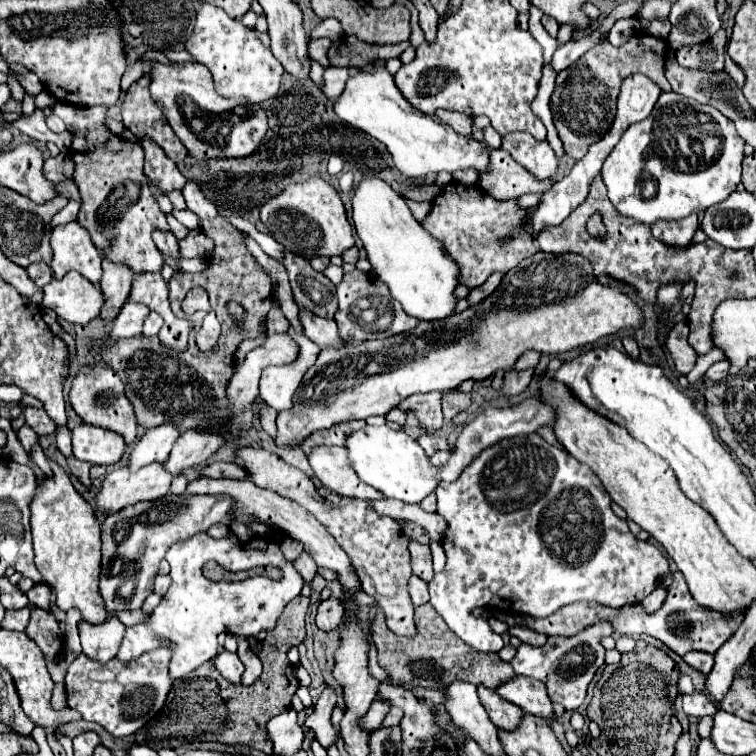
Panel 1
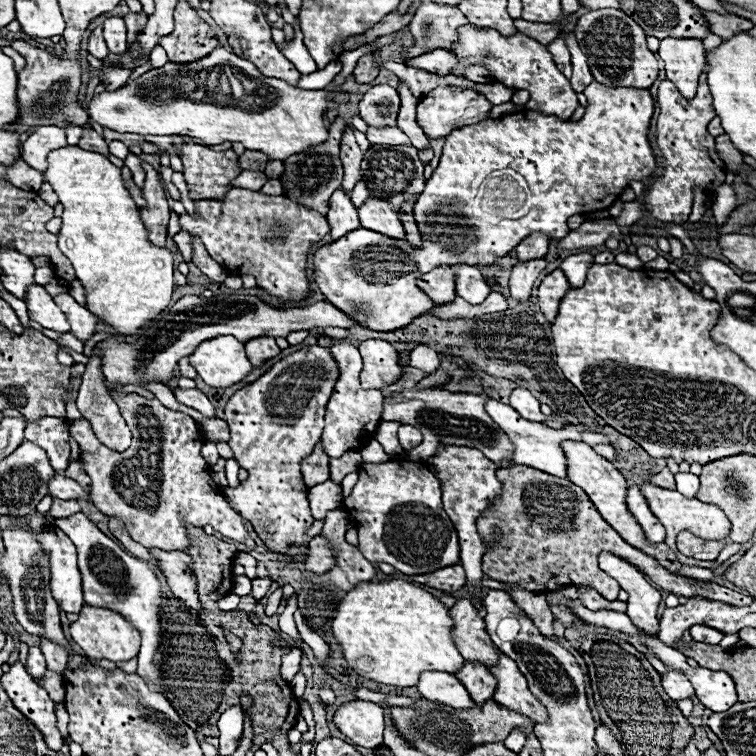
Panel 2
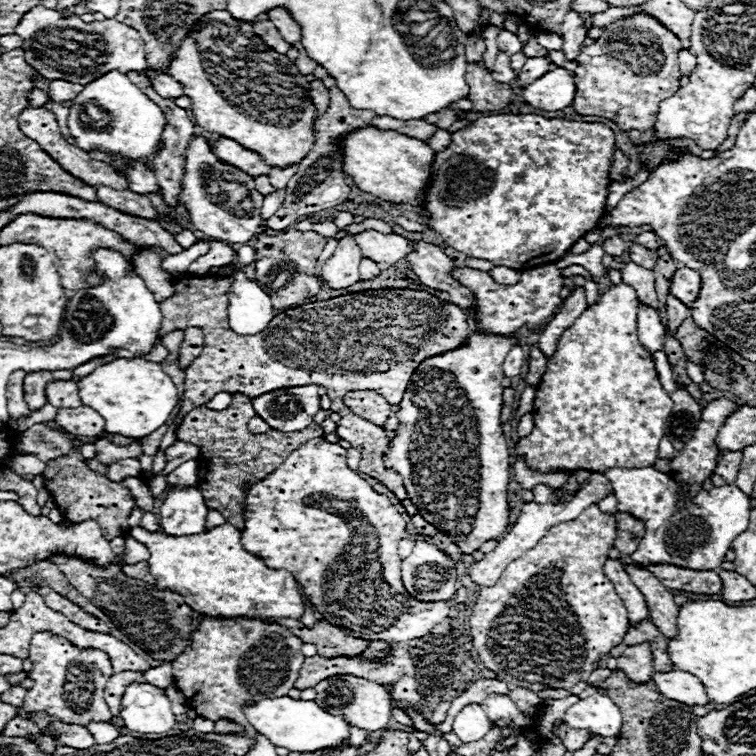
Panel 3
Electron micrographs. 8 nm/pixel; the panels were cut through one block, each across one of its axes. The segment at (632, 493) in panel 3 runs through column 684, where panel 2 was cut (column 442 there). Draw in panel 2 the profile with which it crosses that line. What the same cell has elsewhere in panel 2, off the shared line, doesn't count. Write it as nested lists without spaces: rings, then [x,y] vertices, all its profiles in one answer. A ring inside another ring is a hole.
[[[364,462],[358,468],[358,482],[352,490],[352,496],[344,500],[344,506],[352,520],[356,520],[358,526],[358,538],[360,538],[360,552],[370,562],[386,562],[392,564],[402,574],[426,574],[426,570],[438,570],[442,566],[454,566],[460,562],[460,546],[456,530],[448,518],[448,514],[442,508],[440,498],[440,482],[438,478],[418,462],[382,462],[382,464],[370,464]]]

